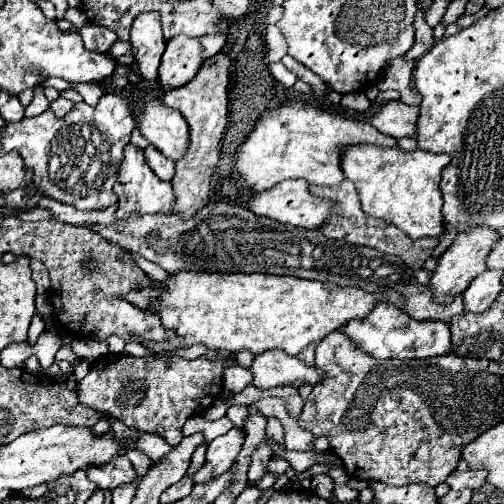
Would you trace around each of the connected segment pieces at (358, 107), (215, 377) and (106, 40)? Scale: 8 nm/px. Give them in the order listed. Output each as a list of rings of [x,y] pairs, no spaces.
[[[354,91],[354,93],[342,95],[340,107],[342,109],[350,109],[354,113],[366,113],[370,109],[370,101],[366,99],[366,95],[362,91]]]
[[[108,353],[96,359],[90,373],[78,381],[78,403],[104,411],[128,427],[154,431],[176,447],[182,441],[184,421],[190,415],[202,415],[210,405],[214,405],[216,397],[222,395],[222,359],[228,355],[230,353],[220,353],[218,361],[210,361],[204,355],[188,361],[180,357],[144,359],[128,353]]]
[[[87,23],[79,30],[84,46],[90,51],[107,53],[118,39],[117,35],[105,27]]]

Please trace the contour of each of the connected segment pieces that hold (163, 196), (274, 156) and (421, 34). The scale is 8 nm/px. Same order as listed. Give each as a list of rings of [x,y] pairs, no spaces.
[[[132,143],[126,145],[124,149],[124,161],[120,165],[118,171],[118,181],[114,183],[114,193],[118,195],[118,209],[116,209],[116,217],[128,217],[132,211],[138,211],[140,215],[146,213],[170,213],[174,207],[174,189],[172,183],[168,181],[160,181],[154,171],[148,167],[146,159],[144,159],[144,149],[134,147]]]
[[[288,101],[256,123],[254,131],[238,151],[234,167],[240,173],[240,179],[254,191],[268,191],[286,179],[306,179],[312,185],[338,185],[344,181],[340,167],[344,149],[362,143],[398,147],[398,139],[382,135],[368,121],[346,119],[330,111],[318,111],[310,105],[304,107],[300,101]]]
[[[418,3],[418,15],[416,15],[416,43],[414,47],[406,53],[408,59],[420,59],[422,55],[426,55],[432,45],[434,45],[434,35],[432,35],[432,27],[426,23],[424,13],[422,13],[422,5]]]

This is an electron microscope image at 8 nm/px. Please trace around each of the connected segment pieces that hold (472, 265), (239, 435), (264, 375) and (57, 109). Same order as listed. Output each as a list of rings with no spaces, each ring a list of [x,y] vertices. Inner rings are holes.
[[[478,225],[478,227],[470,227],[462,233],[458,233],[456,241],[446,249],[446,253],[440,257],[434,273],[432,273],[432,279],[430,279],[430,287],[432,287],[432,293],[436,297],[438,303],[450,303],[454,295],[462,293],[470,281],[480,275],[482,271],[486,271],[486,255],[492,251],[492,245],[500,239],[498,231],[486,227],[486,225]]]
[[[232,427],[226,435],[216,437],[206,451],[206,463],[192,475],[194,483],[204,483],[216,475],[222,475],[226,471],[230,471],[230,467],[234,465],[242,445],[244,445],[246,433],[242,429]]]
[[[264,351],[256,355],[250,367],[254,379],[252,385],[266,387],[302,387],[302,385],[318,385],[322,381],[322,371],[316,365],[306,365],[302,359],[286,355],[286,351]]]
[[[58,97],[56,101],[52,101],[50,103],[50,109],[54,111],[54,115],[58,115],[58,117],[64,117],[70,109],[72,109],[72,101],[68,101],[68,99],[64,99],[64,97]]]

